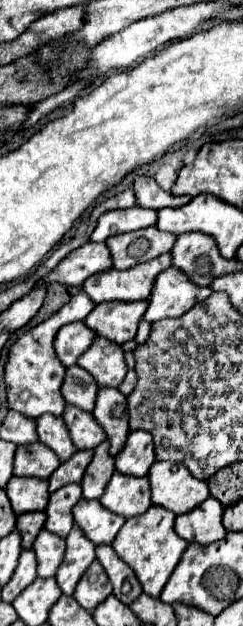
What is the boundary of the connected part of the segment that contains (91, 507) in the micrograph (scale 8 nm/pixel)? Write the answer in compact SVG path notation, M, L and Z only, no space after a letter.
M79 500L73 506L75 524L85 532L85 536L99 544L111 544L121 530L125 518L105 510L99 500Z

